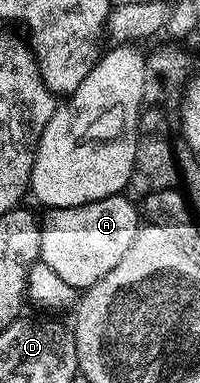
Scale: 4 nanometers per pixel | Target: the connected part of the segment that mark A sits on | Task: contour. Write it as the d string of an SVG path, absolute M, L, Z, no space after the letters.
M125 195L92 201L90 205L49 209L46 214L45 221L43 217L40 222L39 261L78 291L87 290L99 283L99 279L103 279L103 275L107 275L107 271L111 271L111 267L123 259L123 254L127 247L131 247L131 239L135 239L139 228L138 206Z

